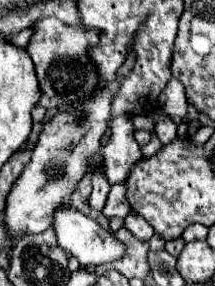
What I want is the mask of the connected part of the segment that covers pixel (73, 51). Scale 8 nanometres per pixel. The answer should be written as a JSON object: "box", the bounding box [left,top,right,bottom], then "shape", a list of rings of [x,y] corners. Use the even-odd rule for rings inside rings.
{"box":[25,17,99,109],"shape":[[[53,17],[41,19],[33,25],[33,35],[25,49],[35,63],[39,89],[41,89],[39,105],[43,105],[45,109],[57,109],[59,105],[83,99],[93,91],[97,83],[97,75],[95,75],[95,67],[87,57],[87,47],[97,45],[97,41],[99,41],[97,31],[87,31],[83,27],[69,27]]]}

